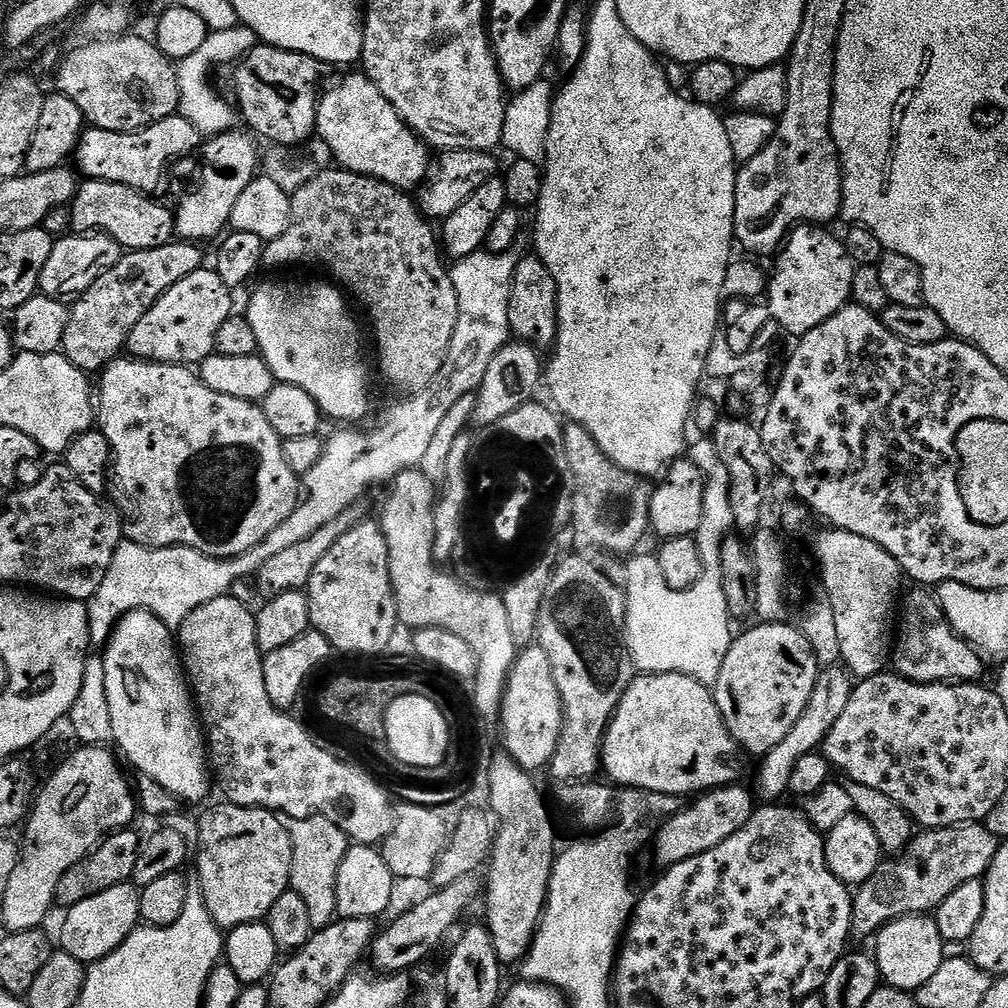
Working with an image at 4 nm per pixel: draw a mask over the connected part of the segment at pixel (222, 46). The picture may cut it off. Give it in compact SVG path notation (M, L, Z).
M237 26L230 30L209 32L206 42L202 42L202 47L198 51L190 54L190 58L186 58L176 64L176 77L178 78L178 90L180 91L179 115L185 116L205 137L211 138L219 136L222 132L233 131L235 124L232 123L237 123L238 120L233 105L223 95L220 97L212 89L212 71L219 64L224 64L223 66L235 64L251 48L255 48L257 43L258 41L252 28Z

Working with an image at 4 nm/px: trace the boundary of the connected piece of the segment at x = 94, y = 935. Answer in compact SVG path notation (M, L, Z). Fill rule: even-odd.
M131 882L110 886L110 890L102 890L102 894L86 898L86 902L78 902L78 906L67 909L63 915L59 947L66 954L78 958L81 964L91 966L118 950L128 935L136 931L141 923L140 889Z

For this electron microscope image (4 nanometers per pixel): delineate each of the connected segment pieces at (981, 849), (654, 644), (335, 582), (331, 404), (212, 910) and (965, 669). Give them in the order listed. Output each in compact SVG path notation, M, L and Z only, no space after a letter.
M982 822L957 824L955 828L933 828L913 835L903 853L885 859L852 897L852 930L858 937L875 937L891 920L931 913L953 890L988 874L1001 840Z
M705 511L702 526L698 526L695 534L704 569L695 586L686 590L670 590L670 586L666 586L655 555L631 557L632 573L626 583L626 635L637 673L677 672L703 684L715 685L718 670L722 670L722 662L734 639L720 569L720 547L733 528L734 521L727 511Z
M365 518L334 546L310 574L306 589L310 625L326 638L337 653L357 652L360 656L387 653L390 636L398 621L390 582L386 538L375 519Z
M268 280L253 290L246 315L258 338L259 355L270 366L273 377L282 384L302 386L302 390L318 402L321 413L329 421L345 420L348 423L345 425L352 426L355 420L367 418L368 407L372 404L368 397L368 360L364 357L360 328L348 309L345 293L335 283L327 283L320 280L312 280L309 284L299 284L296 280Z
M220 802L200 820L200 849L195 849L196 876L204 905L221 930L263 921L270 906L292 883L292 847L283 819L266 808L243 808Z
M916 586L913 589L908 597L903 597L898 608L900 629L897 632L895 629L890 657L895 675L919 684L970 684L979 681L984 672L985 657L952 629L939 599L933 593L931 596L927 587Z

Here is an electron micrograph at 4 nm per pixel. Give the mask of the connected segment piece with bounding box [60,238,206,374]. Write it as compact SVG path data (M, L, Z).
M173 239L171 244L150 250L125 251L118 263L90 290L86 290L71 305L66 322L66 334L60 347L62 354L78 370L99 374L125 351L130 334L142 318L182 278L205 267L204 252L199 243L190 240Z

